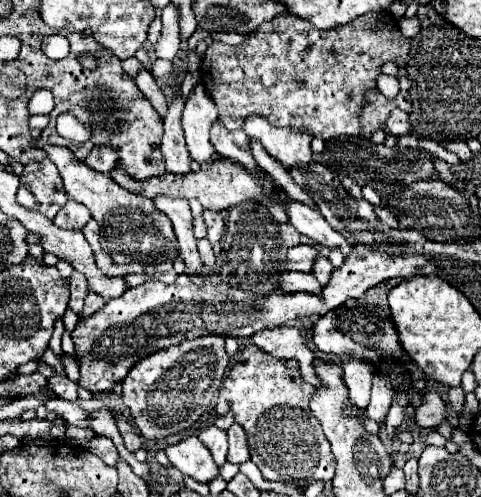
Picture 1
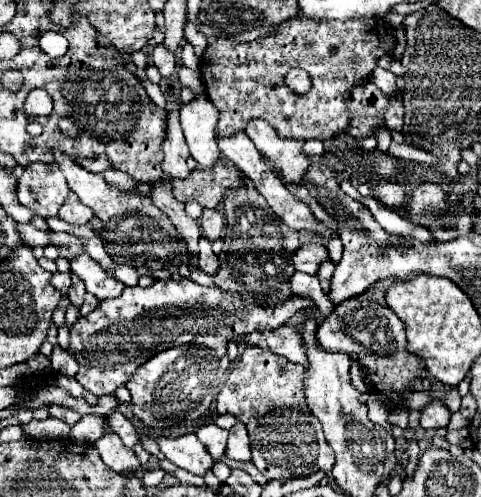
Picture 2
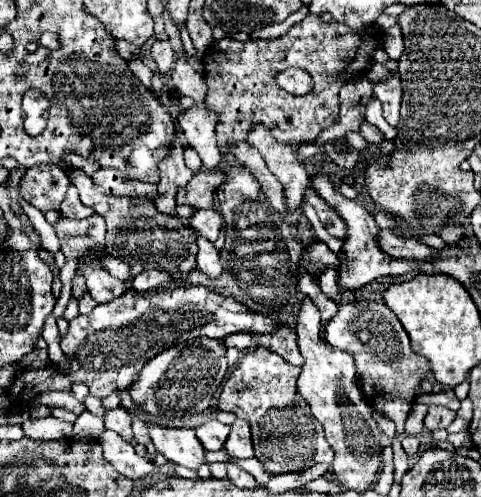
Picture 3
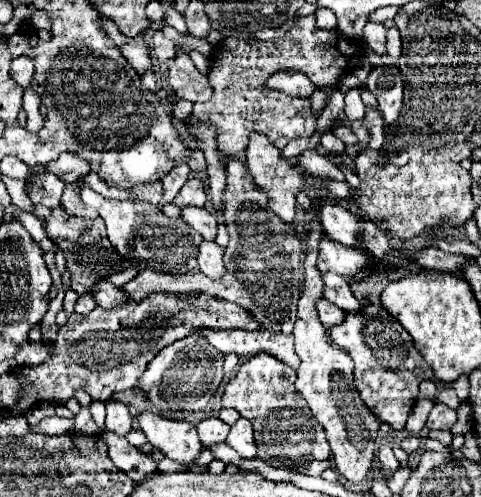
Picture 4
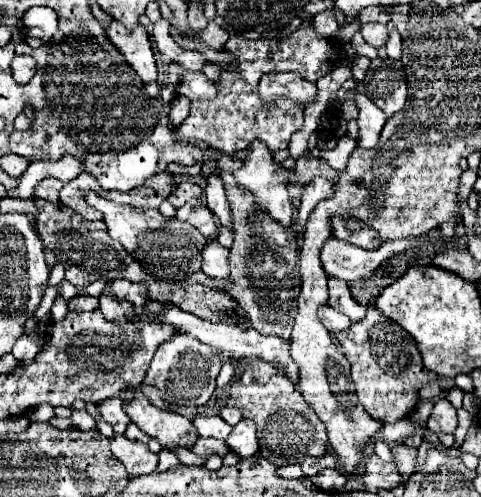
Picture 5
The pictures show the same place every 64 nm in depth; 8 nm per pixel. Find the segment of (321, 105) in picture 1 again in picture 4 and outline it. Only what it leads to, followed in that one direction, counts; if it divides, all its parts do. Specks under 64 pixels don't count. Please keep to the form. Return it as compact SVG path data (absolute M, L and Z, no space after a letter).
M304 16L298 18L294 22L294 26L276 40L238 40L238 38L224 38L222 42L218 42L212 48L210 54L210 72L208 72L208 82L212 86L212 97L204 104L198 104L198 116L202 120L210 120L212 128L216 130L216 140L218 140L218 150L224 156L232 156L238 152L244 152L244 148L248 146L248 136L252 132L262 132L270 138L270 142L276 148L284 148L290 140L294 138L310 138L316 132L316 120L318 116L312 114L312 102L310 98L292 98L288 94L268 94L270 90L264 88L268 76L280 72L280 70L300 70L304 72L318 88L328 88L328 98L334 92L334 86L338 84L336 80L340 80L340 76L352 72L352 68L362 64L362 56L364 56L364 46L356 44L356 40L348 40L348 36L344 36L342 32L336 30L322 30L316 26L316 16Z

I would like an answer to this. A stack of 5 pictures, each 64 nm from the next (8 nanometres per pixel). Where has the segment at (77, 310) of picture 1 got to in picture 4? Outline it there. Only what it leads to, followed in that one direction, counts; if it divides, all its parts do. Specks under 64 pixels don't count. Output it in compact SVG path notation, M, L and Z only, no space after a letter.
M58 206L52 210L52 216L46 218L46 234L58 246L58 250L64 252L66 268L68 268L70 278L72 278L72 290L78 296L86 294L98 278L112 276L118 266L122 266L122 268L130 266L120 256L116 256L116 250L110 246L110 240L106 238L104 220L100 220L100 216L94 220L74 218L74 216L66 216L64 208Z

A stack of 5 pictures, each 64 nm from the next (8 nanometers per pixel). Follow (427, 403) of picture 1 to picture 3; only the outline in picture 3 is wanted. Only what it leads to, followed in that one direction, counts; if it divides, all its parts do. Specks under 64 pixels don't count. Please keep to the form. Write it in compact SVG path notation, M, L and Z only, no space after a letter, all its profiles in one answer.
M430 406L428 414L424 418L424 426L428 430L438 430L438 428L448 428L448 424L454 420L454 412L446 406Z

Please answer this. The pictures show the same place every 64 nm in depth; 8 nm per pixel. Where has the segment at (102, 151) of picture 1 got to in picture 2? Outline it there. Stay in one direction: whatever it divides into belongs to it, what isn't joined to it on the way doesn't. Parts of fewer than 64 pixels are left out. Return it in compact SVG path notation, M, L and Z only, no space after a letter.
M92 156L92 158L76 158L76 162L86 168L88 172L104 172L108 168L112 168L112 164L108 164L108 156Z

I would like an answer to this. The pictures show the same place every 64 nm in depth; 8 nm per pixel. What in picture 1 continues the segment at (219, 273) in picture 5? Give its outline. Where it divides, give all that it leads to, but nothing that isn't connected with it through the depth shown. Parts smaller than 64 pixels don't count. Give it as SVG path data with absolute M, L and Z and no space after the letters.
M206 238L198 240L198 252L200 252L200 258L202 258L204 266L212 268L212 266L214 266L214 262L216 262L216 258L214 258L214 252L212 252L212 246L210 246L210 242L208 242Z

